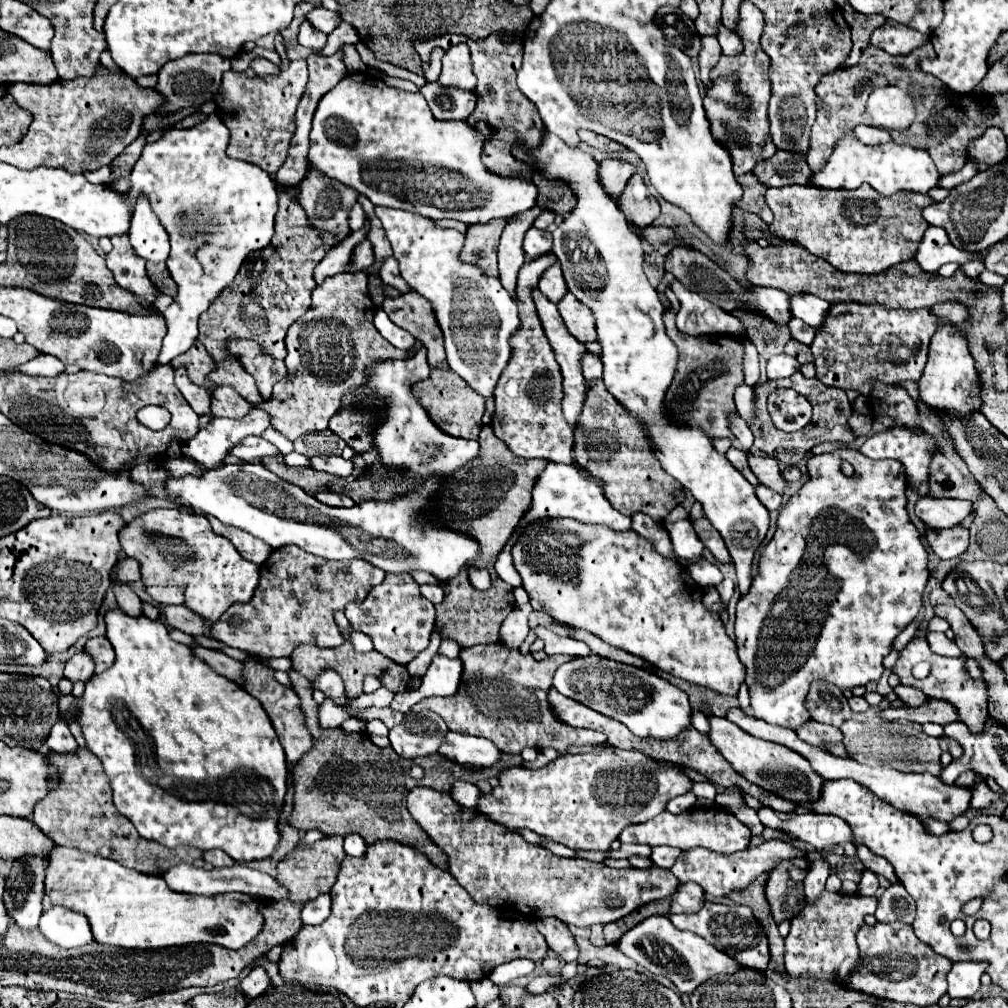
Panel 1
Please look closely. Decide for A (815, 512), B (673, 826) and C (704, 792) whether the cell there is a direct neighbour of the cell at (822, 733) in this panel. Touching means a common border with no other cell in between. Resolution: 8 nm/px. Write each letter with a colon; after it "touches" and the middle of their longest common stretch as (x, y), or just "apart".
A: touches (803, 723)
B: apart
C: apart

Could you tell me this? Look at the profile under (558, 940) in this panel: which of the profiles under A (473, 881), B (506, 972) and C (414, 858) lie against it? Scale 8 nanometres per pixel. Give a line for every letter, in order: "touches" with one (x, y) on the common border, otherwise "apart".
A: touches (554, 918)
B: apart
C: touches (541, 934)

